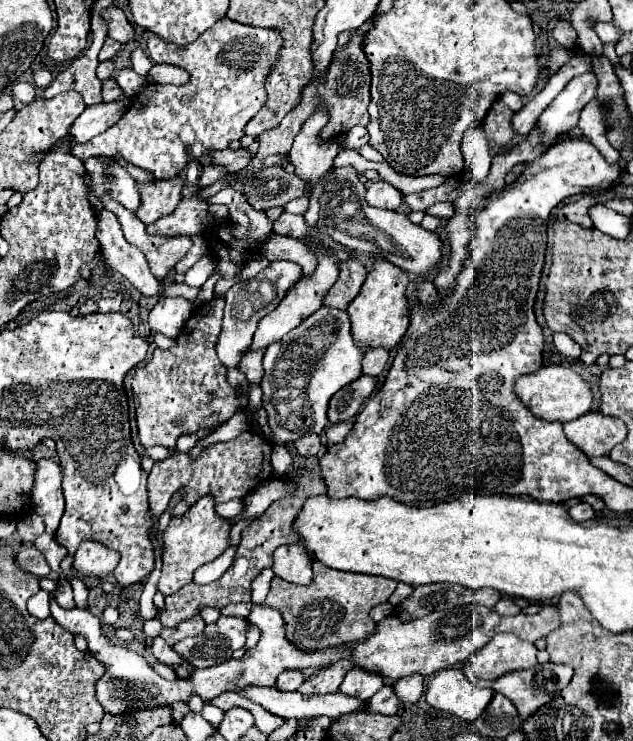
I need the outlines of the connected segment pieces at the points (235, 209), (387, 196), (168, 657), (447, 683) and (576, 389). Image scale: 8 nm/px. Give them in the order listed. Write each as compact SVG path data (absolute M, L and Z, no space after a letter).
M225 188L207 200L207 204L225 204L229 208L229 220L235 220L239 228L247 228L251 236L267 236L273 228L273 222L267 218L263 210L251 208L243 192L235 188Z
M377 180L367 188L367 196L365 200L369 202L369 206L373 208L385 208L385 210L397 210L403 202L403 194L393 188L391 184L387 184L385 180Z
M155 638L151 650L153 650L153 656L155 656L161 664L167 664L167 666L185 666L185 668L189 668L187 660L183 660L181 654L177 654L171 646L167 646L167 642L165 642L163 638Z
M453 666L439 670L429 680L427 704L441 712L473 722L491 702L493 694L495 692L491 688L481 688L469 682L463 668Z
M543 366L539 372L521 376L515 382L515 392L517 396L521 396L523 404L529 404L529 410L535 416L551 422L553 420L569 422L573 418L579 418L589 410L593 410L593 402L595 402L595 392L591 384L583 376L579 376L577 372L565 366Z

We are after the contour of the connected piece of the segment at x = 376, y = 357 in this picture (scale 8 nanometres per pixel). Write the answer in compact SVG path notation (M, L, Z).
M385 348L369 350L367 356L363 358L363 374L381 376L385 372L387 360L389 360L389 350L385 350Z

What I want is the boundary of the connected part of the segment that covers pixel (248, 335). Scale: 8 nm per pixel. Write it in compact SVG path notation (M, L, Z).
M271 262L257 276L237 282L229 288L229 292L225 296L227 306L225 306L223 330L221 330L219 344L217 344L217 354L223 360L223 364L227 364L227 368L233 368L239 362L239 352L245 352L245 348L251 344L259 320L277 308L277 304L283 300L287 288L291 288L291 284L295 284L295 280L299 280L301 274L303 274L301 266L295 262Z

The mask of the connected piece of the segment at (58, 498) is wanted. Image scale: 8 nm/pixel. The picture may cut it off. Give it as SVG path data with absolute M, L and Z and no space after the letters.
M39 460L35 472L35 488L33 488L33 504L35 514L43 516L45 530L55 536L59 528L65 500L61 490L61 468L53 460Z

